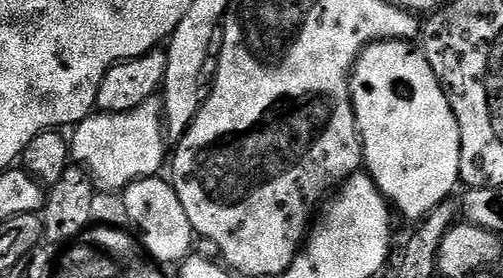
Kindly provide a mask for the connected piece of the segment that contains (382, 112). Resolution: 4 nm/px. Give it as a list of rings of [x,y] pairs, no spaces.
[[[385,39],[383,43],[370,44],[363,50],[362,56],[354,65],[354,73],[350,76],[350,96],[354,102],[358,131],[362,134],[362,158],[365,170],[378,188],[382,190],[383,197],[397,214],[399,211],[404,218],[414,219],[413,221],[425,219],[432,209],[436,209],[441,203],[447,202],[453,196],[450,194],[453,193],[454,186],[459,186],[460,183],[458,178],[460,173],[460,129],[456,125],[456,117],[452,113],[448,97],[444,93],[432,65],[428,65],[426,52],[422,50],[421,46],[404,39]]]

